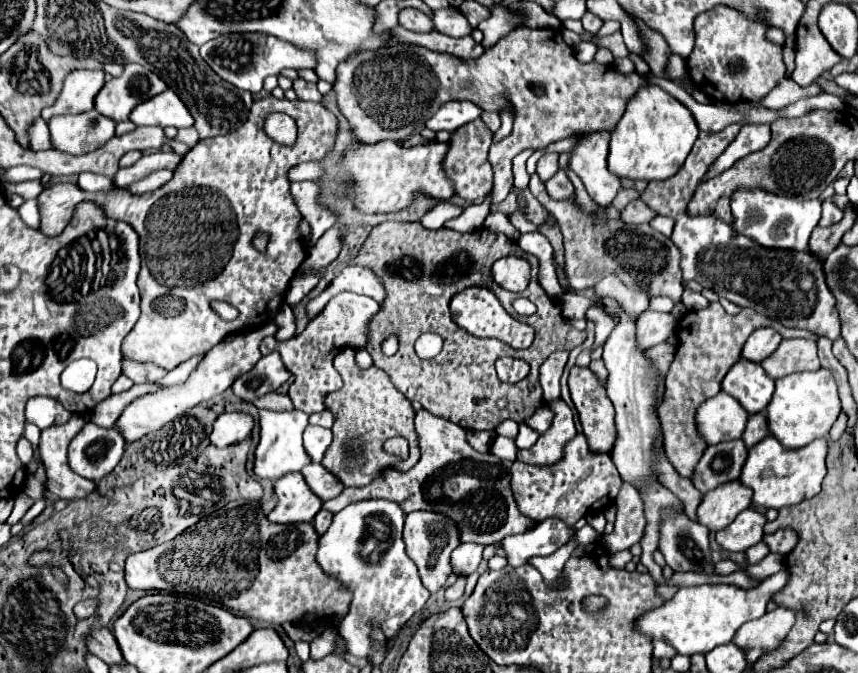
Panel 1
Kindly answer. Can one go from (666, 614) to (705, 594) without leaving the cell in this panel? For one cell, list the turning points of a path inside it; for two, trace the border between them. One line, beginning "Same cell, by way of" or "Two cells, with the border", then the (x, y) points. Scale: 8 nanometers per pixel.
Same cell, by way of (689, 617)

